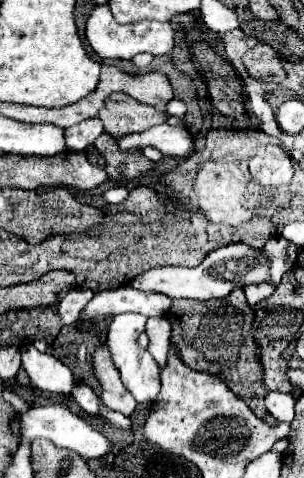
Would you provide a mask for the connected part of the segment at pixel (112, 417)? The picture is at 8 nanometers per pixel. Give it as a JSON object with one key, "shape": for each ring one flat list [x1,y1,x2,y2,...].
{"shape":[[99,406,99,416,103,416,103,418,107,418,113,426,117,426,117,428,123,428,123,430,127,430,127,428,131,428,131,420,129,418,125,418,123,414,119,414,119,412,115,412,115,410,109,410,107,406]]}

